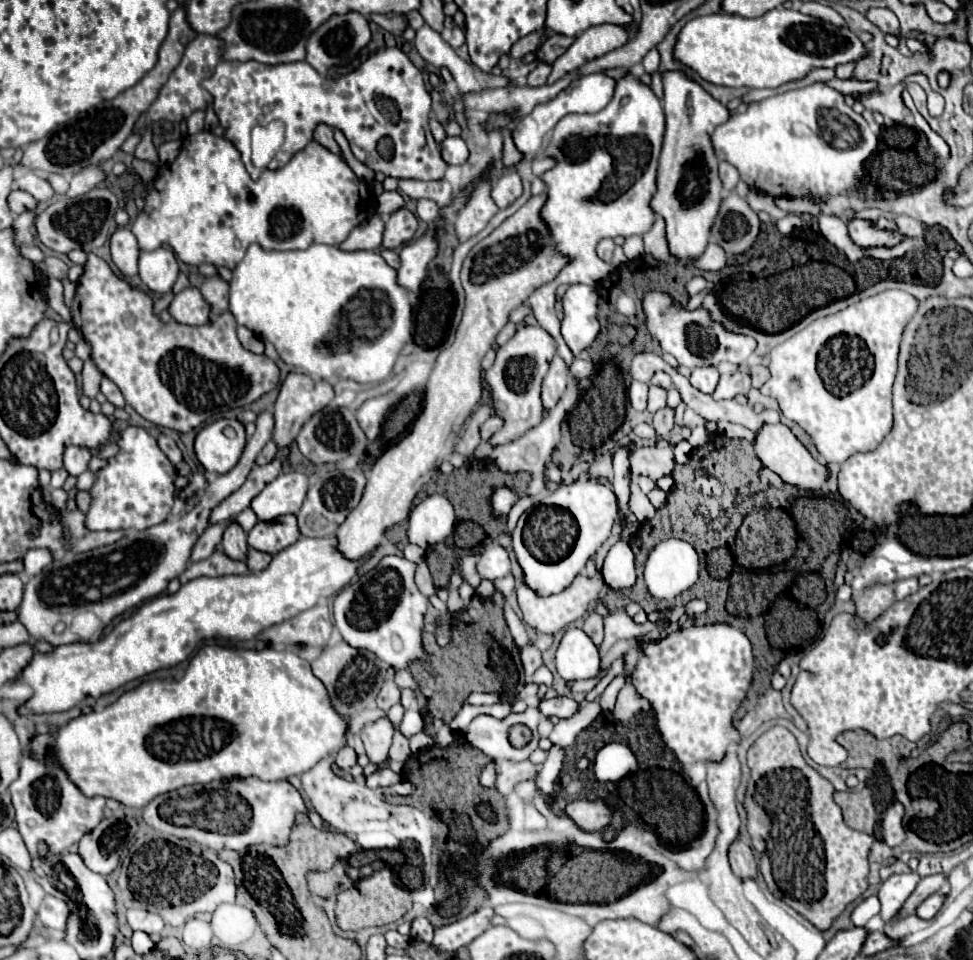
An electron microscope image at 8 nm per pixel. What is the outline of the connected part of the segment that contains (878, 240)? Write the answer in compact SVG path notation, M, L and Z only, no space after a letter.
M861 219L849 221L847 227L851 239L861 247L893 247L905 239L899 231L881 231Z

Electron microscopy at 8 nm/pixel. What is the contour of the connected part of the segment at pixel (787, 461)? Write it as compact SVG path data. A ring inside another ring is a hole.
M763 423L753 439L755 445L755 453L759 457L759 461L771 469L773 473L777 473L785 483L807 489L807 491L821 491L825 481L827 481L827 471L825 465L821 465L817 459L813 459L813 455L803 447L803 443L791 433L791 429L783 423L777 425L769 425Z

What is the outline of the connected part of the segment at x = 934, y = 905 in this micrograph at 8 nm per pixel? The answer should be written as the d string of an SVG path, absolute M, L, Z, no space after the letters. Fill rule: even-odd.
M937 893L931 895L931 897L927 897L927 899L917 907L917 915L923 917L923 919L933 919L935 913L941 909L943 901L945 901L945 897L943 897L943 895L937 895Z

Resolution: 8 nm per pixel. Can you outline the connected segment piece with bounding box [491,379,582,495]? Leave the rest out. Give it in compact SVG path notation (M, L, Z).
M571 379L567 390L563 397L559 400L557 405L550 410L548 417L545 417L543 423L539 423L537 427L529 429L521 439L513 441L513 443L507 443L507 445L497 445L491 453L491 459L497 463L497 467L501 471L509 471L509 473L517 473L517 471L527 471L531 473L531 485L529 485L529 495L537 493L537 491L543 491L543 485L545 485L545 475L543 475L543 469L545 469L545 461L551 457L551 451L553 447L557 445L557 441L560 441L560 426L566 415L574 409L574 405L578 402L582 387L579 381Z

